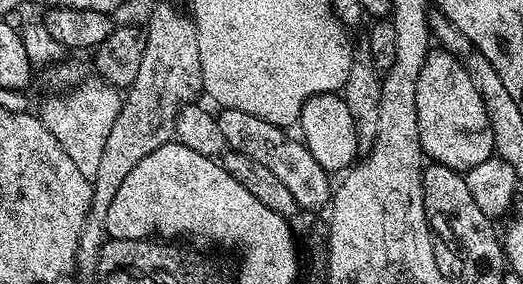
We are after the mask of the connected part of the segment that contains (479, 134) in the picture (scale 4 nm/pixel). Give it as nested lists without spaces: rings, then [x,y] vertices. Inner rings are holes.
[[[442,48],[432,49],[417,80],[417,120],[424,155],[432,163],[466,172],[492,157],[495,141],[481,92],[462,61]]]

